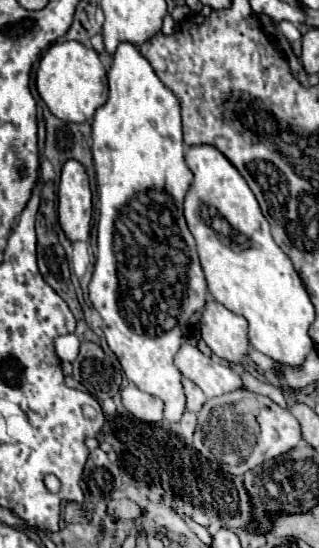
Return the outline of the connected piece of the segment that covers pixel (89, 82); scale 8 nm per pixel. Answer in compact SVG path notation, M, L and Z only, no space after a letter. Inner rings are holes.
M78 41L54 43L38 63L36 89L52 115L56 115L62 121L82 123L90 119L94 111L102 107L108 99L106 69L100 63L94 49L88 49Z

